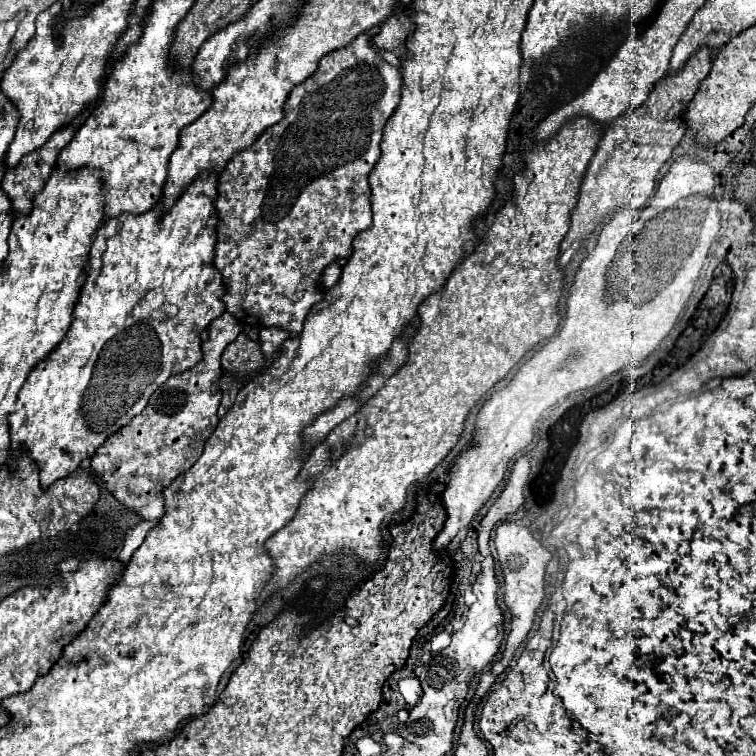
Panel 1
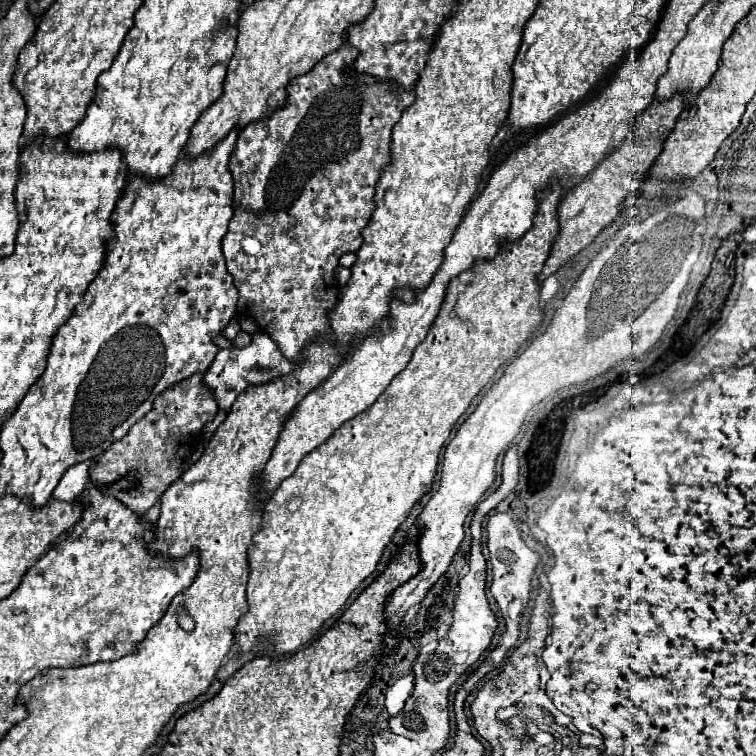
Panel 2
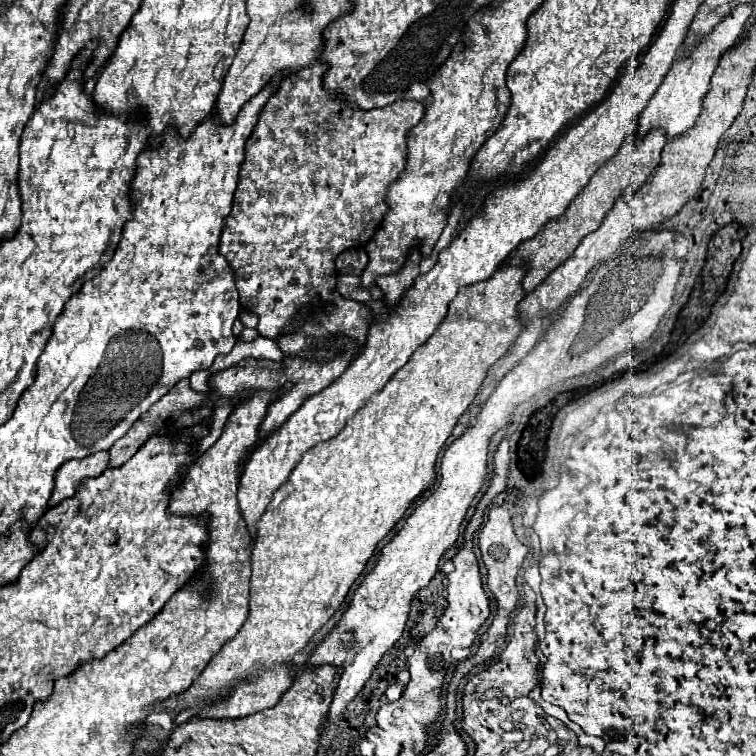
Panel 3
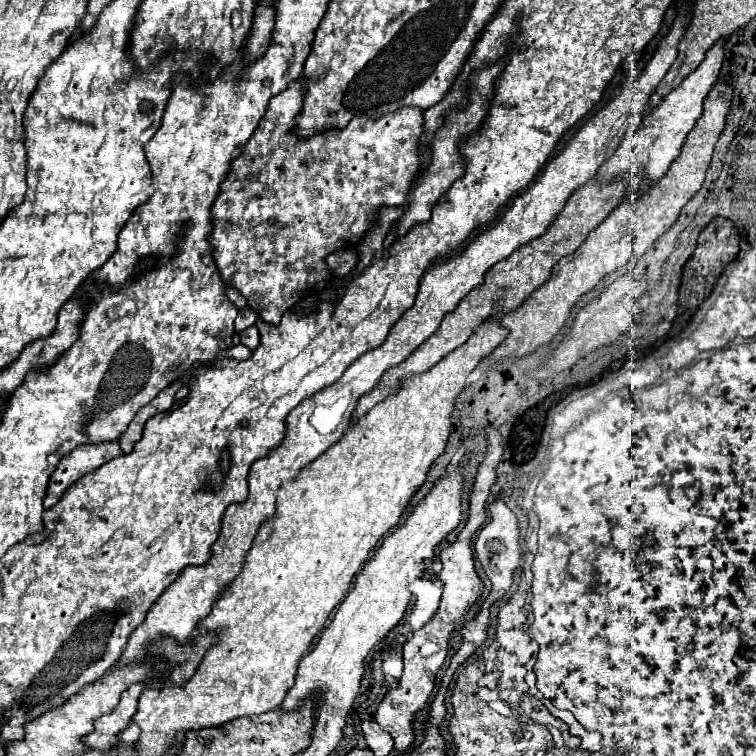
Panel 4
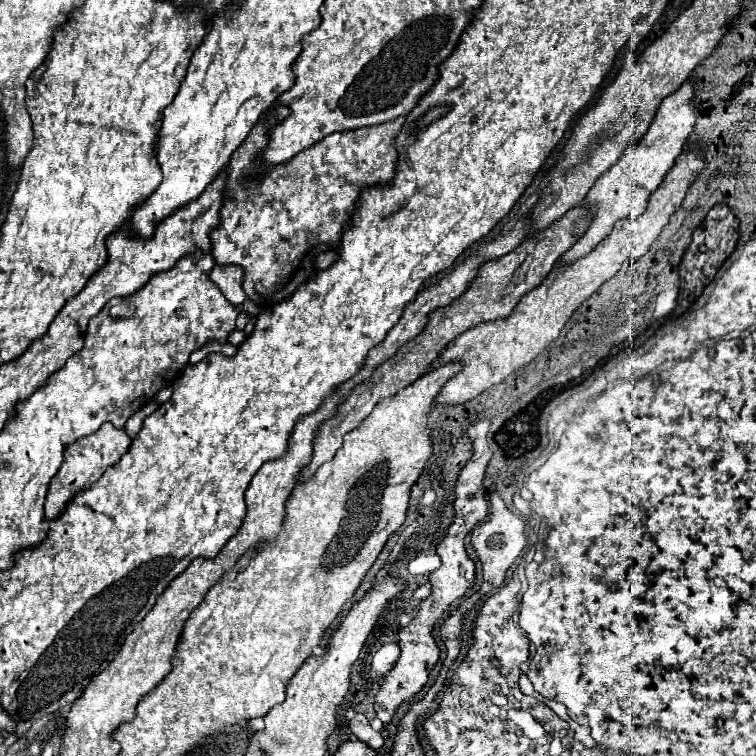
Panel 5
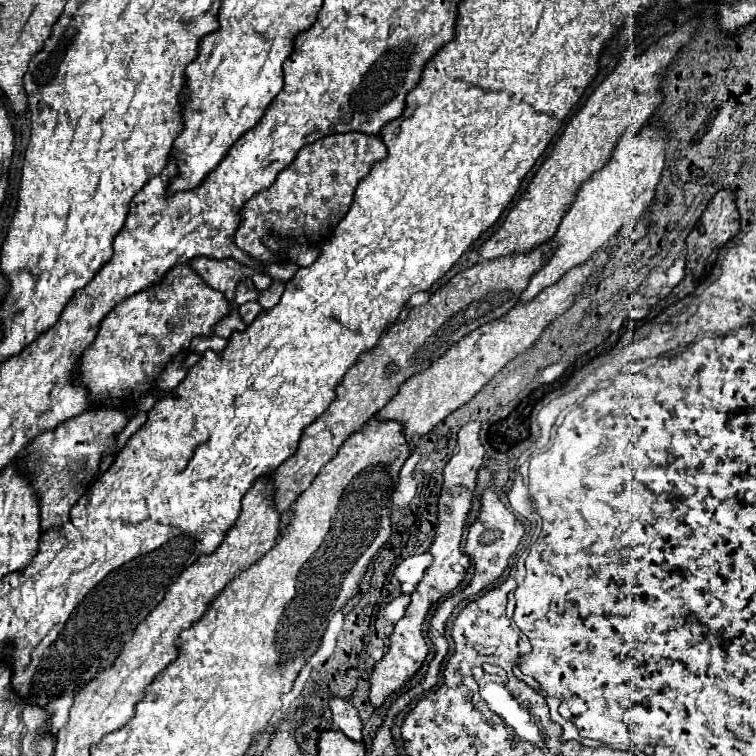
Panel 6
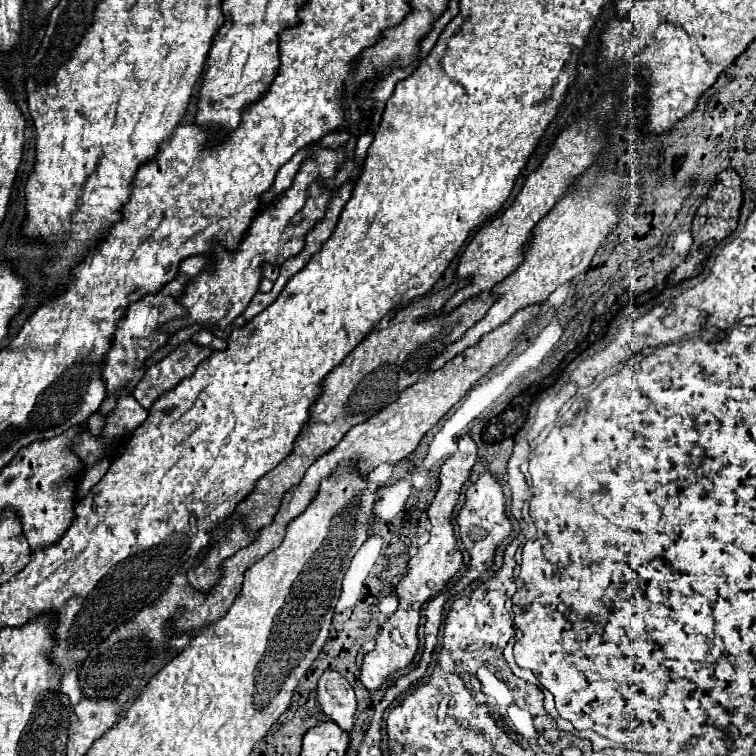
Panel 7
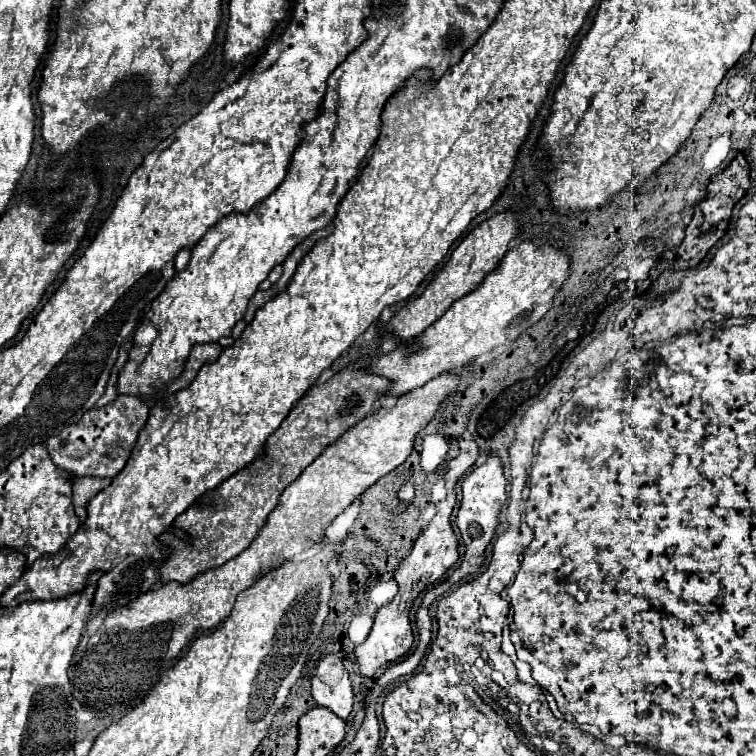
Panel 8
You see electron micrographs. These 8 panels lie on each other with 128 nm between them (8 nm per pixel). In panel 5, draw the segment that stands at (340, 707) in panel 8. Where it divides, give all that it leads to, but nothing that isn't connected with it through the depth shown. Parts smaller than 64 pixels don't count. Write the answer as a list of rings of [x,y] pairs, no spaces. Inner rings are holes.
[[[354,716],[354,718],[350,720],[350,730],[352,730],[352,734],[354,734],[358,740],[366,742],[366,744],[368,744],[370,748],[374,748],[374,750],[380,750],[380,748],[384,746],[382,734],[376,732],[376,730],[370,726],[370,722],[368,722],[366,716]]]

